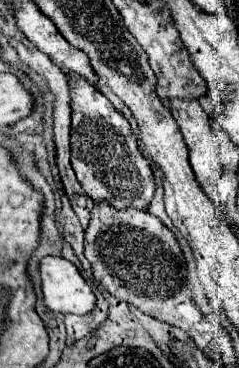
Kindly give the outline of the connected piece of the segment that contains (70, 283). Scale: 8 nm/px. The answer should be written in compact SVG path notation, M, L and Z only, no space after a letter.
M47 256L39 266L45 306L61 314L89 314L95 308L95 294L75 264L65 258Z

